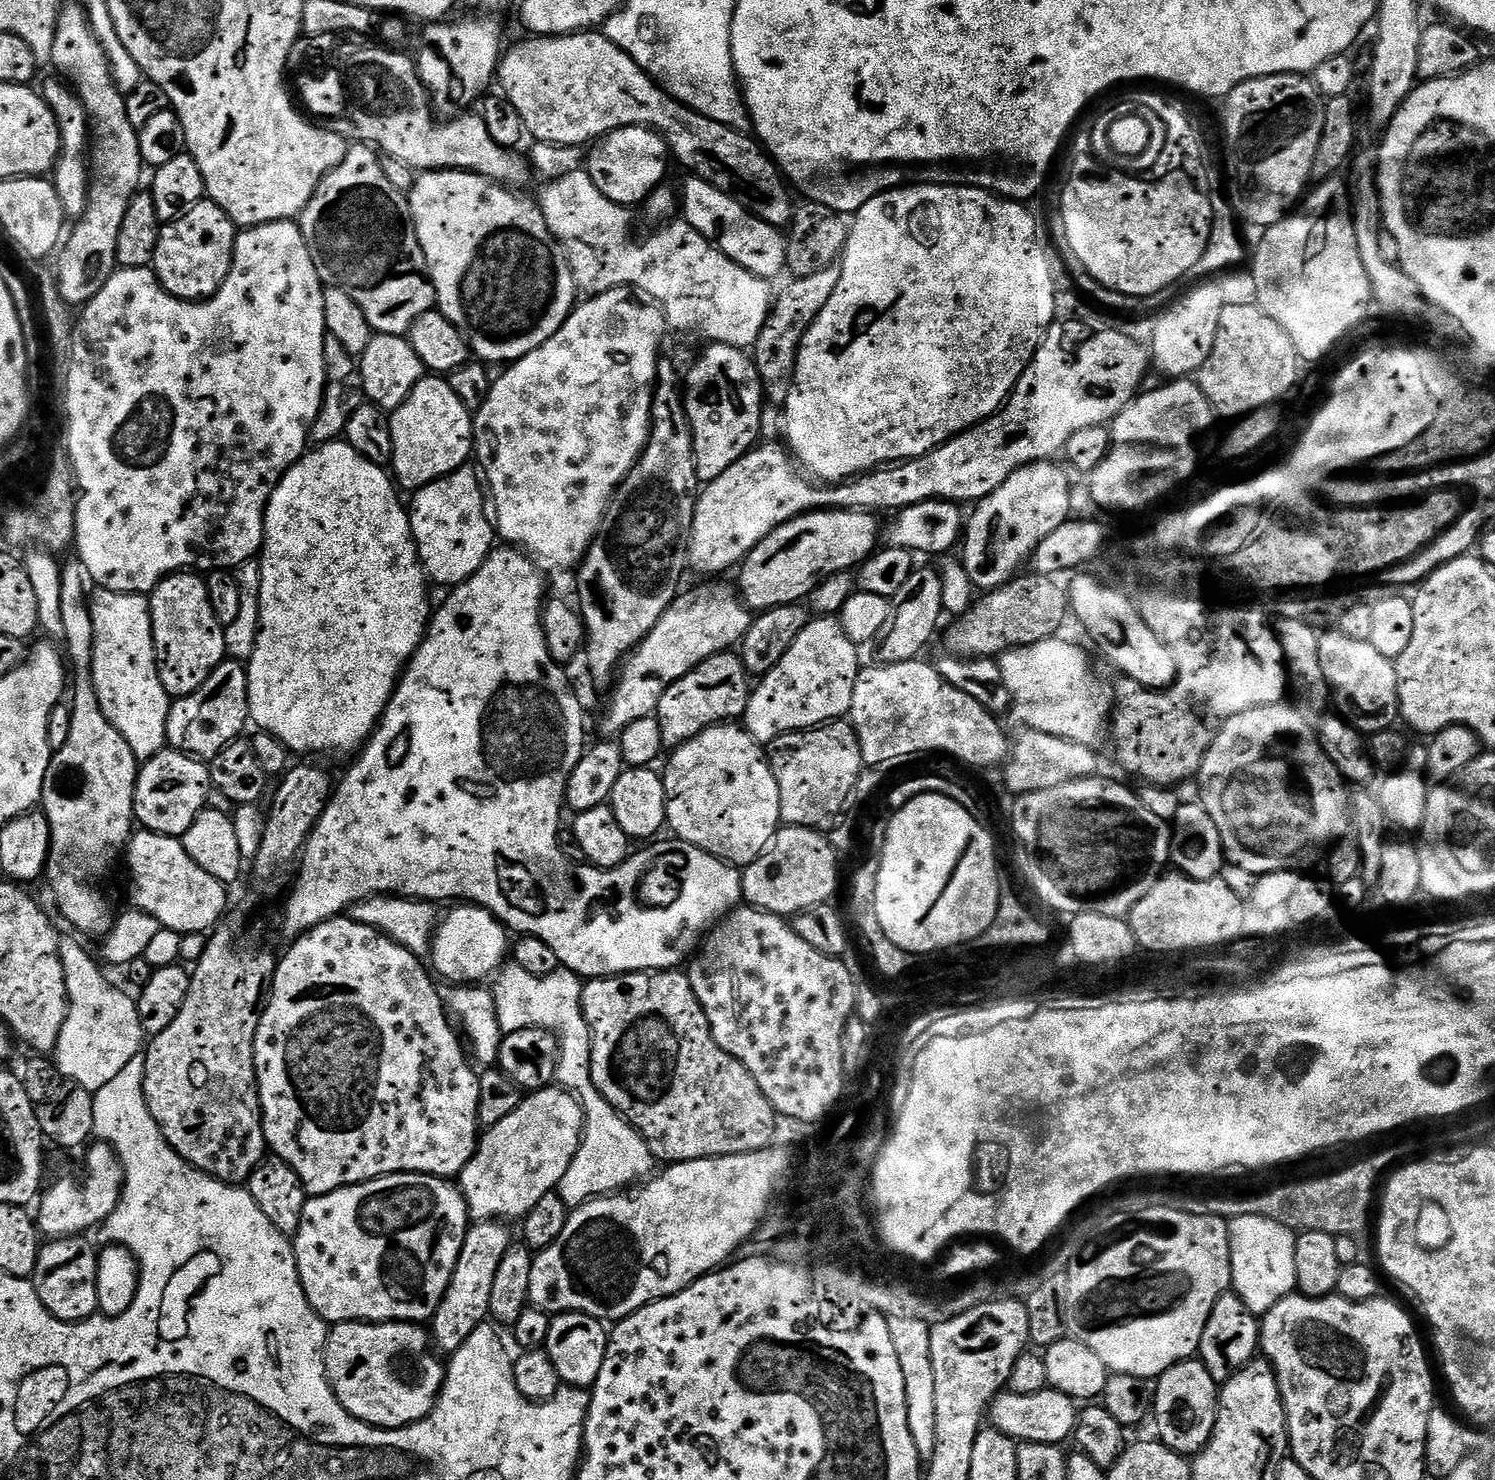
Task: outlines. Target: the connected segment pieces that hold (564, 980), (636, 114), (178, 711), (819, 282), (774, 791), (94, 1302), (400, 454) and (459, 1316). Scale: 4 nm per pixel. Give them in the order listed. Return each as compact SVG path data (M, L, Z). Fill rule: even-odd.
M508 962L495 973L495 980L496 985L492 984L490 989L502 1032L507 1034L527 1028L545 1028L546 1031L553 1032L560 1041L556 1080L559 1087L571 1092L579 1100L584 1112L584 1135L580 1137L580 1145L566 1174L562 1174L558 1189L562 1202L571 1210L580 1207L587 1200L621 1191L651 1177L654 1172L652 1151L629 1126L627 1120L614 1110L614 1106L610 1106L610 1102L602 1098L592 1081L592 1039L582 1010L584 984L581 977L563 966L550 974L539 976Z
M600 30L575 32L569 36L542 36L524 38L508 52L503 53L498 69L499 91L522 114L524 131L533 141L541 144L559 144L561 148L575 149L576 144L591 145L619 128L651 128L660 133L668 143L668 151L680 159L680 164L694 176L701 176L710 186L722 190L750 214L762 222L783 229L792 223L794 203L788 193L789 185L776 166L776 161L764 151L751 135L722 126L694 109L679 104L669 92L656 85L610 37Z
M226 658L214 669L210 678L206 678L206 682L202 682L202 686L194 690L194 694L172 700L172 709L166 722L167 747L177 752L185 752L188 756L197 757L205 762L211 762L228 743L243 733L240 731L243 730L244 723L247 725L249 720L247 667L239 660Z
M833 266L826 270L818 270L818 274L810 274L810 278L793 279L789 288L784 288L781 292L779 289L773 306L768 311L766 326L762 326L762 334L758 334L754 345L756 369L769 405L782 406L788 401L802 338L810 330L818 314L822 314L822 306L826 306L826 302L830 302L830 298L838 290L839 277L839 267Z
M725 722L723 724L715 724L712 728L706 728L696 736L690 738L685 744L680 745L671 753L672 756L668 760L668 769L663 769L664 777L664 793L666 794L666 814L668 815L666 824L670 829L673 828L675 839L685 840L688 844L698 846L704 852L709 852L711 856L715 856L717 860L724 860L727 864L733 866L747 866L753 864L763 852L766 845L774 839L777 832L782 827L780 818L780 799L778 798L778 784L772 773L772 768L768 765L768 757L765 749L751 736L750 733L736 722Z
M83 1235L61 1236L41 1243L38 1262L30 1277L42 1298L42 1306L59 1320L73 1324L88 1320L98 1312L98 1252Z
M425 374L410 390L406 402L391 413L392 425L392 462L391 475L401 489L409 488L409 493L415 494L420 488L425 488L430 482L450 474L454 470L465 467L474 456L474 416L466 406L450 390L447 379L440 374Z
M476 1222L469 1227L446 1294L438 1306L436 1315L430 1321L433 1345L441 1353L457 1352L466 1342L466 1338L474 1334L477 1326L489 1319L490 1290L494 1286L494 1277L498 1265L502 1263L502 1254L506 1254L509 1244L514 1240L514 1236L503 1227L507 1228L500 1222Z

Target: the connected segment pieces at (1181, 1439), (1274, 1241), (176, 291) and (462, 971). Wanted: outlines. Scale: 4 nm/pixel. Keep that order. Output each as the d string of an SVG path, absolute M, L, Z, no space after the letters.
M1193 1358L1170 1366L1154 1384L1154 1420L1159 1443L1181 1454L1198 1454L1208 1445L1216 1425L1218 1407L1218 1381L1206 1366Z
M1246 1214L1228 1221L1231 1291L1240 1296L1246 1310L1250 1310L1258 1318L1262 1318L1271 1308L1278 1306L1282 1298L1297 1291L1294 1270L1296 1237L1297 1233L1282 1226L1282 1222L1274 1222L1274 1218L1262 1218L1258 1214Z
M203 199L177 220L167 221L160 229L158 250L152 259L152 268L162 287L179 300L203 302L226 282L232 265L238 229L219 206L210 199Z
M460 902L448 913L439 917L432 933L430 945L431 967L436 967L435 975L453 985L475 985L491 977L505 963L510 952L509 929L479 904Z

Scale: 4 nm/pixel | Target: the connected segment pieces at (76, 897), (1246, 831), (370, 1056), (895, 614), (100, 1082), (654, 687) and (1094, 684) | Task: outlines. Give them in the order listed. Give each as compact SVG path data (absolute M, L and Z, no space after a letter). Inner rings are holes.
M79 558L71 559L65 559L60 565L60 609L64 631L62 648L70 665L72 717L70 738L66 738L62 750L53 752L46 770L42 810L50 822L52 835L46 881L61 914L77 928L75 931L81 937L103 938L112 930L114 911L96 883L115 866L119 856L121 859L134 831L132 811L138 761L126 738L110 726L98 702L92 681L94 618L89 589L84 589L90 581L83 562Z
M1281 702L1258 706L1230 718L1216 733L1198 773L1198 800L1206 814L1214 818L1214 826L1218 826L1225 857L1242 871L1252 872L1253 877L1274 870L1303 869L1303 864L1310 863L1327 844L1335 845L1350 828L1350 792L1346 781L1322 750L1313 725L1311 728L1304 721L1305 713L1296 708Z
M344 914L314 926L303 936L295 937L291 944L292 949L279 957L276 977L272 979L256 1031L256 1084L260 1088L260 1114L264 1117L264 1139L267 1147L276 1151L273 1152L275 1159L284 1160L292 1167L309 1197L325 1196L339 1188L365 1184L399 1172L459 1177L460 1171L476 1153L478 1133L481 1131L478 1118L480 1078L469 1053L456 1041L456 1032L448 1021L449 1009L439 997L437 981L427 967L424 969L420 965L423 964L421 957L398 946L398 942L382 935L376 928L360 924Z
M917 567L906 578L902 590L890 597L886 626L882 626L876 648L876 660L882 664L906 662L915 660L921 655L920 651L932 640L936 627L940 624L940 616L944 612L942 606L943 575L932 568Z
M64 934L60 938L60 961L68 995L68 1013L65 1021L62 1022L62 1030L58 1034L54 1059L56 1068L64 1080L72 1080L78 1086L82 1086L94 1094L98 1090L102 1090L102 1086L106 1086L106 1082L112 1081L129 1064L130 1058L141 1055L146 1044L146 1037L142 1030L142 1022L138 1018L136 1000L115 988L109 982L105 969L101 967L98 960L98 965L96 965L95 958L79 944L81 941L75 935L72 936Z
M720 582L700 583L704 584L689 592L681 591L662 618L658 618L656 625L646 633L639 648L628 653L611 685L608 716L600 720L601 737L619 737L632 722L653 715L662 694L671 684L690 674L690 670L706 662L706 658L735 649L744 639L746 630L750 630L753 613L733 585L731 588L728 584L716 584Z
M1053 638L1051 640L1043 640L1037 644L1031 644L1029 648L1010 648L1007 652L999 657L998 663L1002 670L1002 682L1006 682L1006 690L1010 697L1010 716L1013 716L1018 723L1024 724L1027 730L1038 730L1042 734L1054 734L1054 738L1066 738L1070 742L1082 742L1082 746L1087 748L1099 749L1100 743L1105 743L1106 737L1110 732L1110 696L1100 689L1098 681L1092 677L1092 672L1088 669L1088 656L1076 644L1071 644L1068 640L1060 640L1061 638Z

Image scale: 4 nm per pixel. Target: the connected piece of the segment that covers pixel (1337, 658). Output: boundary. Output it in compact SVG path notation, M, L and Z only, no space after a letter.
M1328 630L1321 635L1318 642L1318 662L1322 662L1322 674L1326 678L1334 704L1337 704L1339 715L1362 734L1381 732L1393 727L1400 720L1400 703L1396 689L1396 665L1386 659L1368 642L1357 642L1354 638L1346 638L1338 630Z

